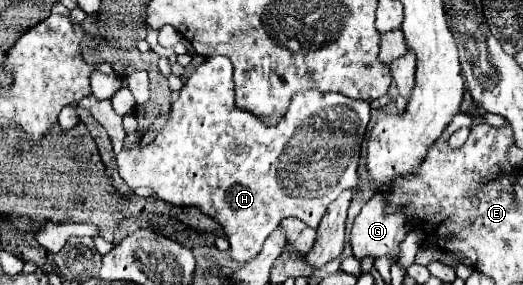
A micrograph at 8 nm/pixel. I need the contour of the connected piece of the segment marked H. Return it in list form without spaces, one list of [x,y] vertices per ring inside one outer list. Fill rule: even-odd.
[[[213,56],[213,58],[207,58],[193,74],[191,78],[185,82],[185,86],[181,88],[181,96],[179,100],[171,106],[170,120],[163,130],[159,132],[153,142],[147,146],[141,146],[141,144],[135,144],[131,148],[123,148],[119,154],[117,154],[117,170],[119,170],[119,176],[125,180],[125,184],[129,188],[139,188],[139,186],[149,186],[155,190],[155,194],[159,194],[163,200],[171,202],[171,204],[177,204],[177,206],[195,206],[199,208],[203,214],[211,216],[217,224],[223,226],[225,234],[227,234],[227,240],[231,244],[231,256],[233,260],[245,264],[249,262],[251,258],[255,258],[265,242],[265,238],[277,228],[277,224],[287,218],[287,216],[299,216],[305,224],[309,226],[319,226],[327,206],[347,188],[355,188],[361,180],[359,176],[359,158],[361,158],[361,144],[363,144],[363,138],[365,138],[365,132],[367,132],[367,124],[369,124],[369,114],[371,114],[371,108],[369,108],[369,102],[365,100],[351,100],[347,96],[341,96],[341,94],[321,94],[319,90],[305,90],[305,92],[297,92],[293,98],[291,98],[291,104],[289,104],[289,110],[285,114],[283,120],[279,120],[277,124],[273,126],[267,126],[261,118],[253,116],[251,112],[247,110],[241,110],[235,106],[235,84],[233,84],[233,66],[231,66],[231,60],[227,56]]]

